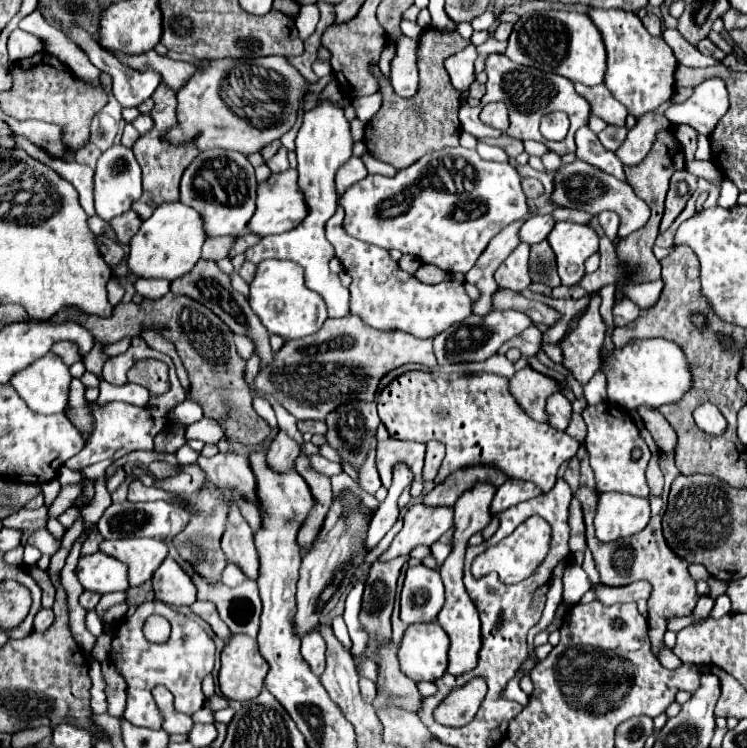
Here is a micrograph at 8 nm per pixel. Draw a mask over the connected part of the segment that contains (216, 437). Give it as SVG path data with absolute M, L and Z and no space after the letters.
M202 417L200 421L186 427L185 437L186 439L200 439L206 445L216 445L222 437L222 427L218 427L218 421Z

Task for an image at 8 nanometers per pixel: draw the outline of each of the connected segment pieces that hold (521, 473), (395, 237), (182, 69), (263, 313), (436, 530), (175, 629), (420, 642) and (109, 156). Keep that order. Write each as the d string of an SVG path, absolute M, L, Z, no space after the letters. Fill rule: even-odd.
M406 371L400 377L392 379L382 393L378 395L378 415L382 425L388 429L392 439L418 441L426 443L436 439L446 445L446 457L442 467L434 479L434 483L442 483L450 473L472 467L472 465L488 465L494 467L508 477L532 481L540 487L542 493L548 493L556 483L556 471L562 461L568 461L576 455L580 443L564 431L550 427L548 423L536 423L530 419L524 409L518 405L514 395L510 393L510 381L506 377L494 373L454 373L444 375L438 371Z
M444 147L438 153L428 153L410 167L400 169L394 177L368 175L342 195L340 205L346 211L344 231L348 235L370 245L400 249L402 253L416 255L422 263L436 265L448 273L468 273L498 231L530 213L526 195L520 187L520 175L510 163L486 161L480 159L476 151L462 147Z
M148 51L144 55L120 55L122 63L136 69L136 71L146 71L146 69L152 69L156 73L160 73L162 77L162 83L166 87L170 87L172 91L180 91L188 81L190 77L198 71L196 65L192 63L184 63L184 61L174 61L170 57L162 57L158 55L156 51Z
M266 259L258 265L256 277L250 283L250 307L260 317L262 325L284 339L300 339L316 333L326 321L326 305L320 295L304 285L304 271L294 261Z
M422 503L410 507L404 517L402 531L394 537L392 545L378 557L378 561L390 561L396 557L406 557L418 545L432 545L452 527L452 509L436 507L428 509Z
M148 601L138 605L136 613L130 617L124 617L118 623L116 635L112 639L112 649L110 649L110 661L116 665L118 673L126 679L128 683L128 703L126 703L126 713L124 719L128 719L132 725L138 727L148 727L148 729L160 729L162 725L162 715L154 703L152 689L156 685L164 685L172 695L174 695L174 707L180 713L192 715L198 709L204 707L204 693L202 693L202 679L214 669L214 641L204 633L204 629L176 613L172 607L168 607L162 601ZM148 615L162 615L170 621L172 625L172 635L166 643L150 643L142 635L142 625Z
M436 621L410 625L398 649L402 673L412 681L436 681L446 673L448 645L448 635Z
M114 145L108 151L104 151L96 163L96 173L94 173L94 205L96 213L104 219L110 221L114 215L120 215L132 207L132 203L140 197L142 193L142 179L140 179L140 165L132 153L132 149L124 145Z

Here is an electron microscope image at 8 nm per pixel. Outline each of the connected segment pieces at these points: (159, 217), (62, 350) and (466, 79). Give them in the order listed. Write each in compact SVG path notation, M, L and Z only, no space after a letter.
M180 201L164 203L152 213L150 219L142 223L138 233L132 237L130 251L124 261L128 265L128 271L140 279L174 281L186 275L196 265L204 239L206 235L202 229L202 217L194 209L182 205Z
M58 341L58 343L54 343L50 351L52 351L54 355L58 355L58 357L68 365L68 367L80 359L78 351L76 351L76 349L74 349L74 345L72 345L72 343L68 343L68 341Z
M470 43L468 47L464 47L462 51L458 51L456 55L444 61L444 67L452 79L452 85L464 95L468 95L468 87L474 81L474 61L476 59L478 59L476 45Z

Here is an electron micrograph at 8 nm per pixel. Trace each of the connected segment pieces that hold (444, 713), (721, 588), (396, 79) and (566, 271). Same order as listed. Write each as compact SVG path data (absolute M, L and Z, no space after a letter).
M474 677L464 687L450 691L446 699L434 709L434 719L446 727L464 727L468 725L478 711L487 692L487 685L482 677Z
M710 577L707 583L711 589L710 597L716 600L719 596L723 595L727 591L728 583L720 581L714 577Z
M406 35L396 41L396 55L390 61L390 83L400 97L410 97L418 89L416 47L418 43Z
M562 221L546 239L556 253L562 285L576 285L584 275L584 261L598 251L598 235L588 225Z

